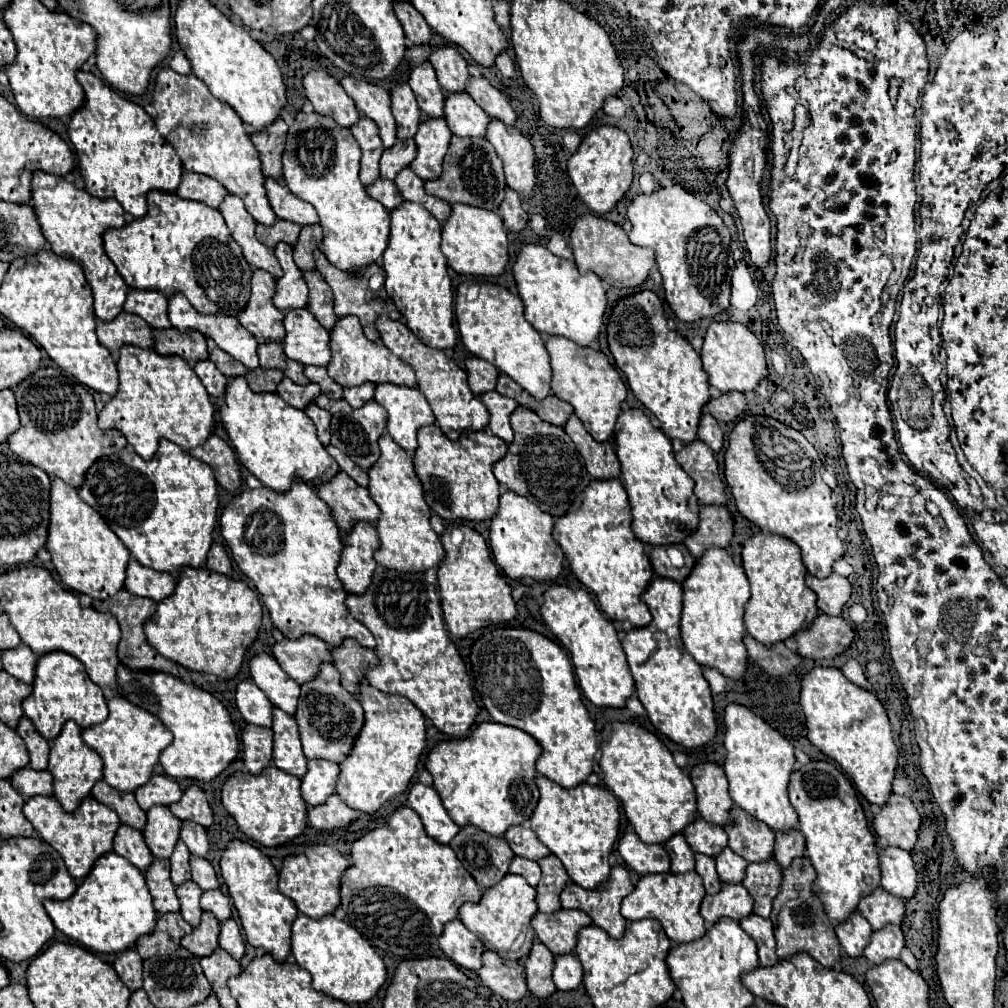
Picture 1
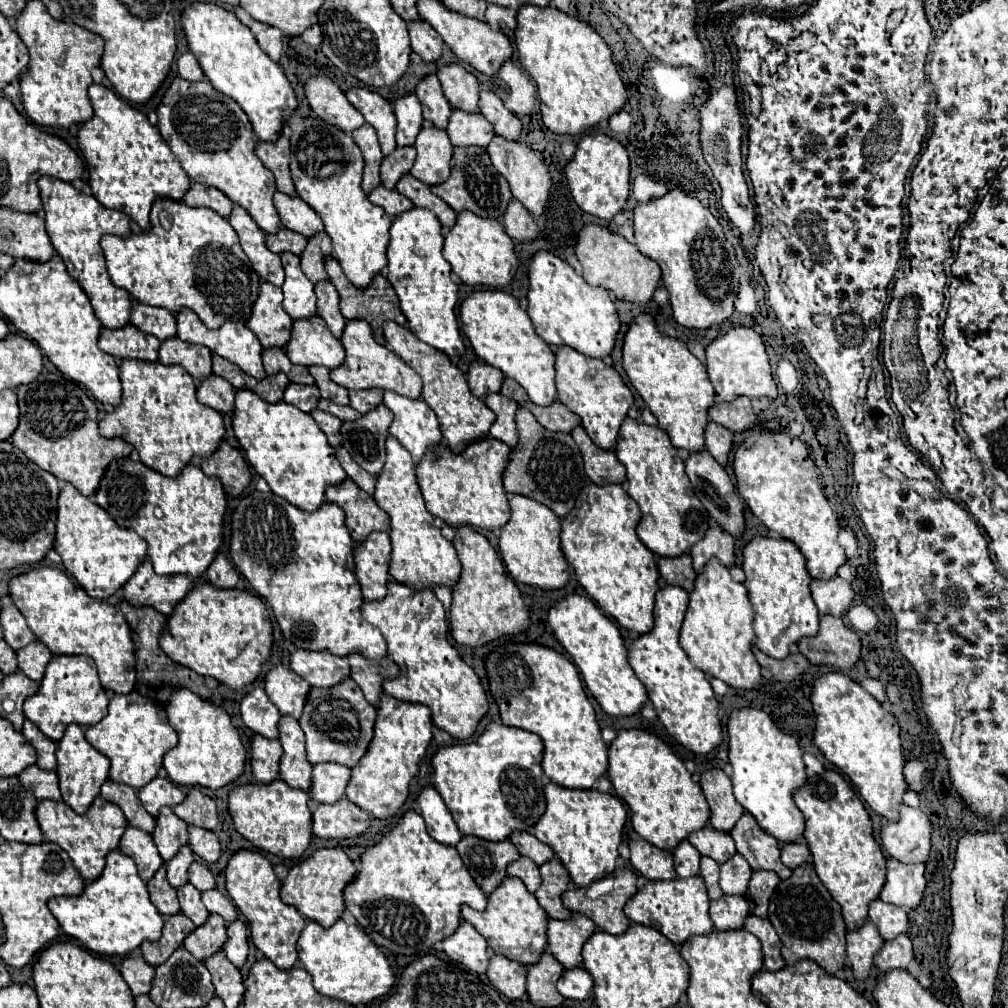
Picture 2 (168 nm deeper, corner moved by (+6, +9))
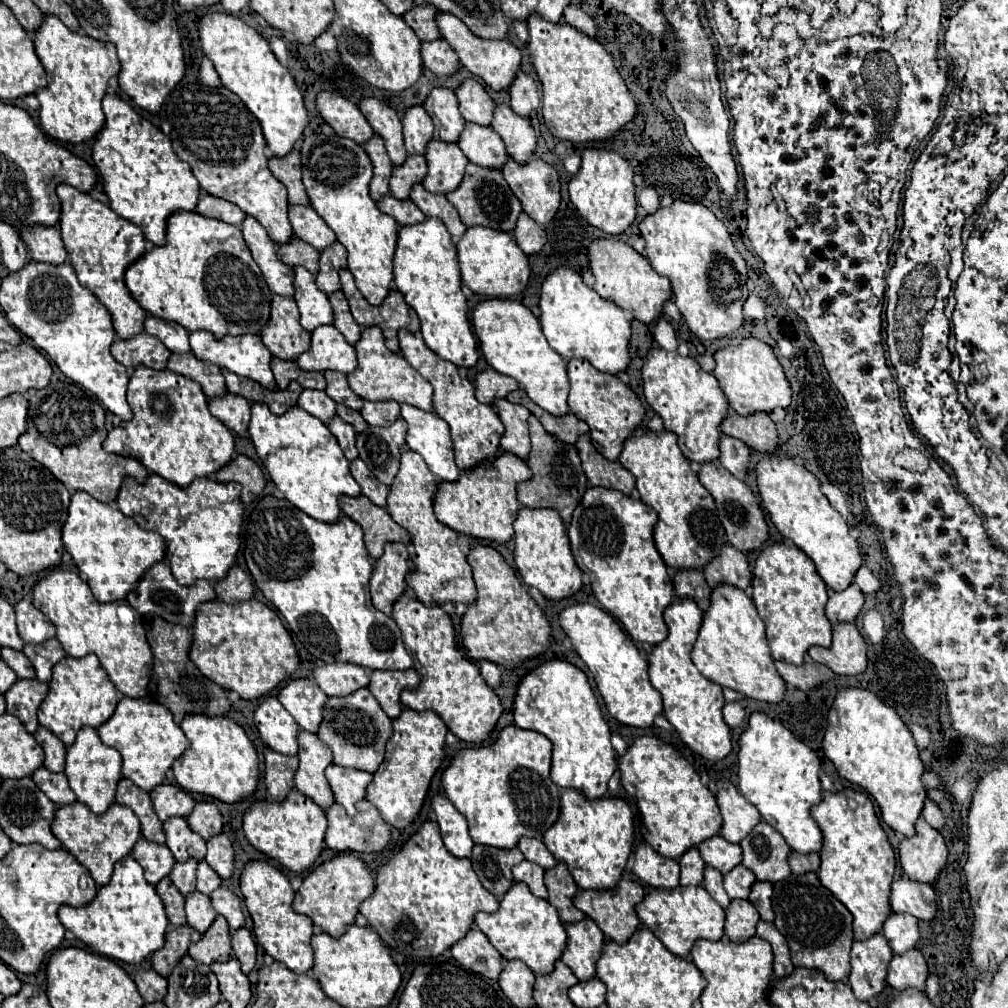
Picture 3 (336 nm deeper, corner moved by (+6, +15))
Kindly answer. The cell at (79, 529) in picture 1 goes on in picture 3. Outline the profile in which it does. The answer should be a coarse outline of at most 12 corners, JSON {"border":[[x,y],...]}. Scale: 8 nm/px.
{"border":[[85,491],[63,545],[97,601],[121,601],[165,541]]}

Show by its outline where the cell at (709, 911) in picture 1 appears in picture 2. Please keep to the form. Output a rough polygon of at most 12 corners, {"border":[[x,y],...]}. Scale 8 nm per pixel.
{"border":[[741,895],[711,901],[719,931],[741,929],[749,915]]}

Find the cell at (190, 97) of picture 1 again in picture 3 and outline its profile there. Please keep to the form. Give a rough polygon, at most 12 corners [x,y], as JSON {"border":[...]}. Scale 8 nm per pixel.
{"border":[[225,87],[167,97],[173,151],[201,189],[289,241],[259,121]]}

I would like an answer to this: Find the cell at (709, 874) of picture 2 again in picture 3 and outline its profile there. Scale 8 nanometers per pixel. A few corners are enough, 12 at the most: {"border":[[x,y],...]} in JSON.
{"border":[[705,865],[703,887],[725,909],[729,895],[723,889],[723,875]]}

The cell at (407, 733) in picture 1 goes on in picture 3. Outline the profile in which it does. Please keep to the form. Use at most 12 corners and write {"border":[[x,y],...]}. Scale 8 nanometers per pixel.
{"border":[[433,711],[391,719],[367,797],[405,829],[441,765],[447,727]]}

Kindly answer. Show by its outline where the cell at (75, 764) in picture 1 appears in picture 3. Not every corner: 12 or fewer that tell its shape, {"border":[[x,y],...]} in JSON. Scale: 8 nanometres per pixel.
{"border":[[81,727],[65,775],[79,803],[103,813],[115,801],[121,755]]}

